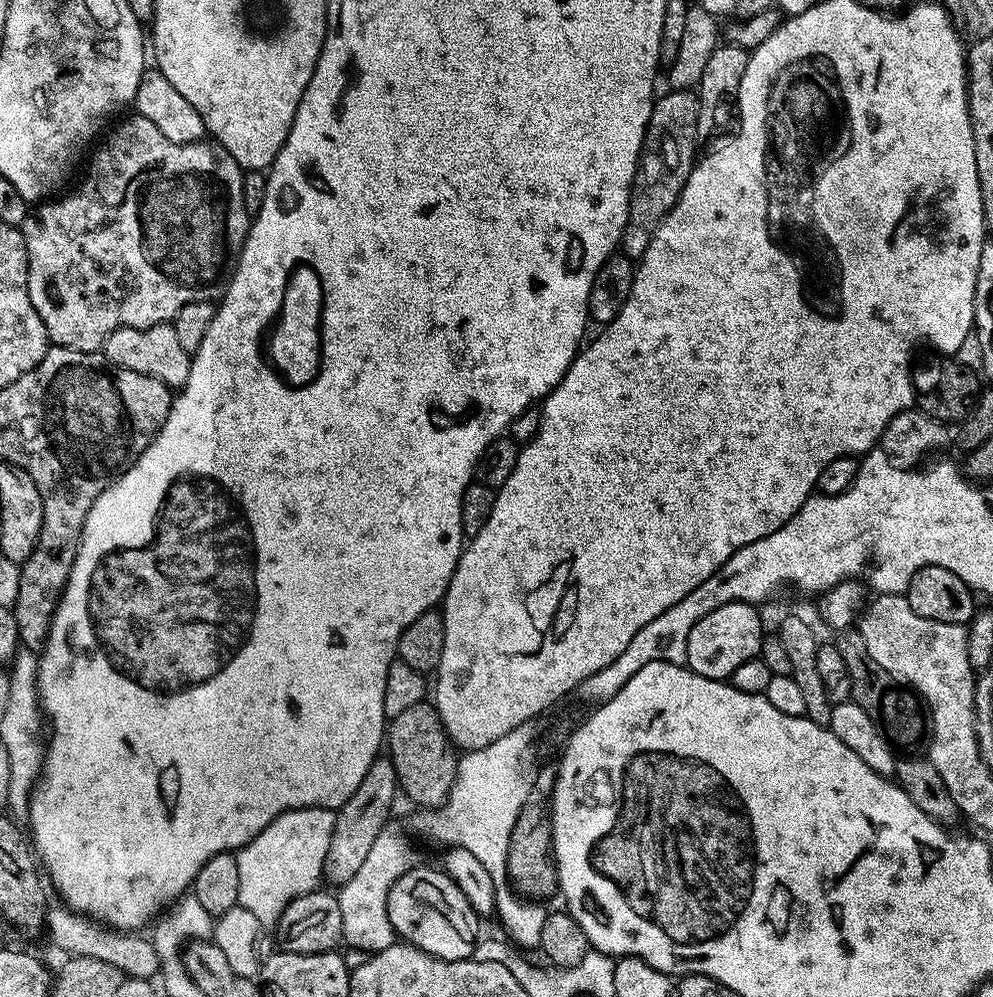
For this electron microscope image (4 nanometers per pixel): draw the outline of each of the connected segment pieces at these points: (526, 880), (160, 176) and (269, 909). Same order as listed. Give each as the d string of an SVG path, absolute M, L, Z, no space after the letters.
M541 763L536 769L536 777L530 786L530 794L526 794L526 802L522 802L522 810L518 814L518 822L514 822L514 830L510 834L510 850L506 854L508 882L521 897L532 902L547 901L547 896L556 896L556 861L552 859L552 791L558 778L558 763Z
M135 114L129 116L129 120L122 121L108 137L107 135L103 137L104 145L96 153L95 151L91 153L93 156L92 161L88 164L88 177L73 192L65 191L59 198L49 198L37 203L29 211L22 225L28 251L30 302L34 302L34 310L38 310L38 318L42 318L46 326L49 341L62 348L100 352L106 338L110 338L114 330L149 328L155 324L166 324L176 319L178 310L182 310L186 302L219 301L228 289L228 283L231 282L233 274L236 273L236 264L240 261L242 246L248 237L250 217L242 202L242 182L245 169L241 168L238 161L215 142L199 144L170 142L170 138L165 138L162 130L154 126L154 122L146 122L146 118Z
M299 808L284 812L237 853L239 874L237 905L250 911L264 929L270 930L275 927L282 910L291 900L319 887L318 882L323 879L326 868L335 821L336 812L328 808Z

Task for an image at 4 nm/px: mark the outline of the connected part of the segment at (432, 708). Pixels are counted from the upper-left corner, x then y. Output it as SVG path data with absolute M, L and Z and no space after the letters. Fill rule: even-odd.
M421 702L409 706L404 713L388 720L386 752L396 770L399 791L403 795L405 792L414 803L420 804L416 806L424 810L435 810L448 799L456 781L458 756L442 726L435 703Z

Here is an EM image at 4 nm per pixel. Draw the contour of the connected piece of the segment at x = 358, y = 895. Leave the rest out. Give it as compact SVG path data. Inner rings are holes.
M390 822L374 838L370 854L362 858L358 874L350 882L339 885L338 899L342 910L343 943L357 952L374 953L386 950L397 943L398 937L387 916L387 895L391 887L409 870L408 840L404 837L404 828L396 822Z

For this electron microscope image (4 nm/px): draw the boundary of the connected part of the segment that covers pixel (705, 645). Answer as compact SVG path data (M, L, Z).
M723 604L718 606L706 618L702 618L690 630L690 638L686 642L687 667L700 676L711 680L727 681L742 666L742 662L750 662L760 655L760 647L766 635L764 624L755 607L751 604Z

